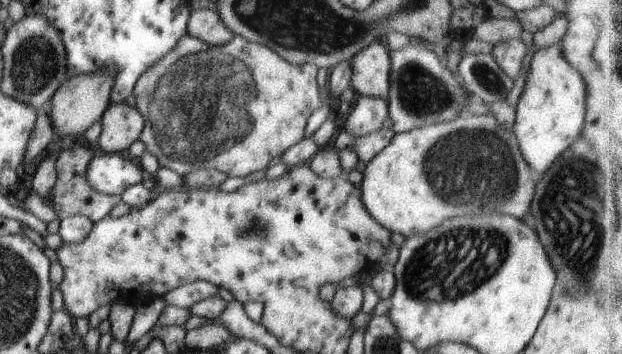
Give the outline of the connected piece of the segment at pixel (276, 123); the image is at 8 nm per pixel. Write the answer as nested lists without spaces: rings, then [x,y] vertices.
[[[186,34],[136,81],[135,106],[145,120],[139,140],[156,156],[159,168],[170,168],[176,174],[206,168],[222,171],[228,177],[244,178],[265,170],[276,156],[305,138],[307,120],[324,102],[318,95],[318,69],[310,63],[292,64],[267,46],[248,42],[240,35],[234,35],[225,45],[214,46]]]

